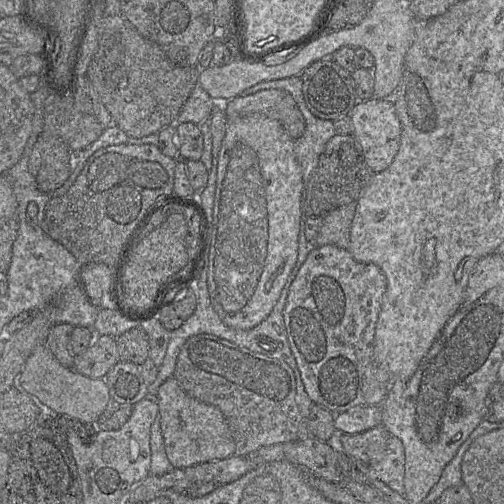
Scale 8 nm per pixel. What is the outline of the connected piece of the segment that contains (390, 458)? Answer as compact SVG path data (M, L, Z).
M391 435L382 459L369 464L368 468L375 473L376 479L404 496L405 450L398 437Z

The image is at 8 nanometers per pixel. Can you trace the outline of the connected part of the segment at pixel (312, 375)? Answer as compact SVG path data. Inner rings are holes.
M323 245L312 246L289 288L283 319L290 349L308 396L333 414L361 406L381 407L390 390L393 378L375 356L375 329L386 286L387 279L375 264L356 261L347 249Z

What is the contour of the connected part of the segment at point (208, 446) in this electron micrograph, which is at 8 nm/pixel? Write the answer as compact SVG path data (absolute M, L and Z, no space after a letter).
M174 376L158 389L156 402L159 407L160 425L165 451L171 464L185 469L200 463L229 458L235 453L235 441L222 412L215 406L189 396Z

